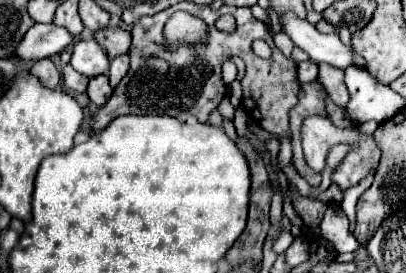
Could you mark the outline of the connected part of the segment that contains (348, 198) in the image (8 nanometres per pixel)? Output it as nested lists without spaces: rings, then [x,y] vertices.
[[[372,172],[366,179],[363,179],[358,185],[355,185],[354,187],[350,187],[347,189],[343,194],[343,199],[340,203],[340,207],[343,208],[345,213],[350,216],[350,229],[354,230],[356,226],[356,212],[355,207],[357,204],[357,200],[359,199],[360,195],[364,193],[364,191],[370,187],[370,185],[373,182],[375,172]]]

